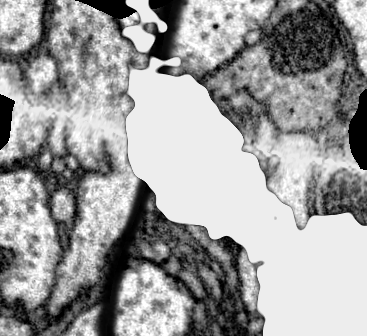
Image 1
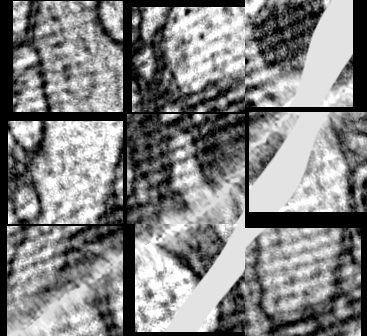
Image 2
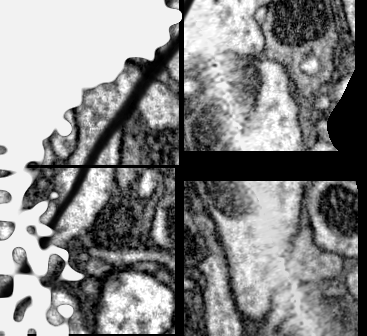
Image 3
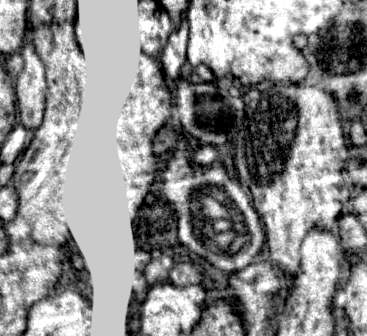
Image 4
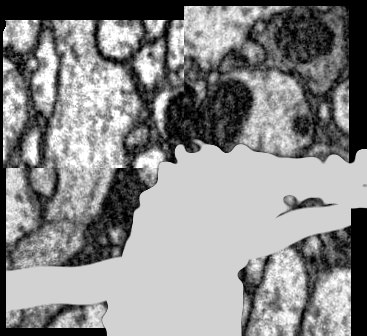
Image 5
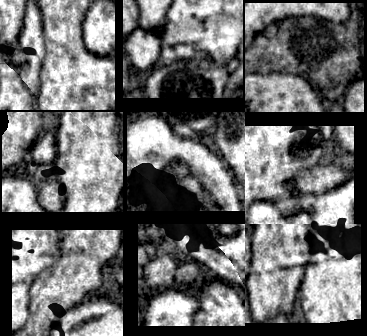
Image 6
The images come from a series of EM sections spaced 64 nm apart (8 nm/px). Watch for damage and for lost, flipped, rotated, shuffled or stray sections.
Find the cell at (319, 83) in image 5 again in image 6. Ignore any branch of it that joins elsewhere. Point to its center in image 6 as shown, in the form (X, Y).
(328, 54)

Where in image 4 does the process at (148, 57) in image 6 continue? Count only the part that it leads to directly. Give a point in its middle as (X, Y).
(175, 55)

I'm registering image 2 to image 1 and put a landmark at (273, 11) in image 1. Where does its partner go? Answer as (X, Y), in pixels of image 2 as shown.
(263, 6)

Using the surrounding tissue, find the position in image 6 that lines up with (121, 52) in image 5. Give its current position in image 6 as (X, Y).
(108, 42)

